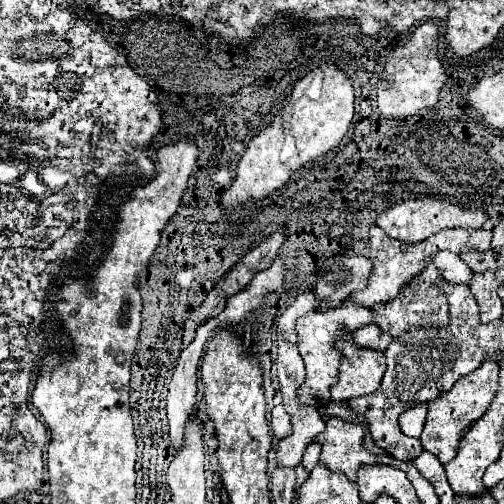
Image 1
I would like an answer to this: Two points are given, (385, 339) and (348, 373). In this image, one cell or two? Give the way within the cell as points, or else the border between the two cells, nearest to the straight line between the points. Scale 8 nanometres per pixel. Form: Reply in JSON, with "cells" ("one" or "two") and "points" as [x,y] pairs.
{"cells":"two","points":[[351,335],[352,339],[354,339],[354,341],[359,346],[362,346],[363,348],[372,348],[373,350],[383,352]]}

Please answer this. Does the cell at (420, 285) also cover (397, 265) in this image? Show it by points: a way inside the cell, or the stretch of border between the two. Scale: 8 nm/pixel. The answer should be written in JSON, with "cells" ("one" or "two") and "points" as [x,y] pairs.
{"cells":"two","points":[[381,304],[392,300],[397,294],[400,294],[401,288],[404,288],[404,285],[410,284],[411,280],[415,276],[420,275],[433,261]]}

